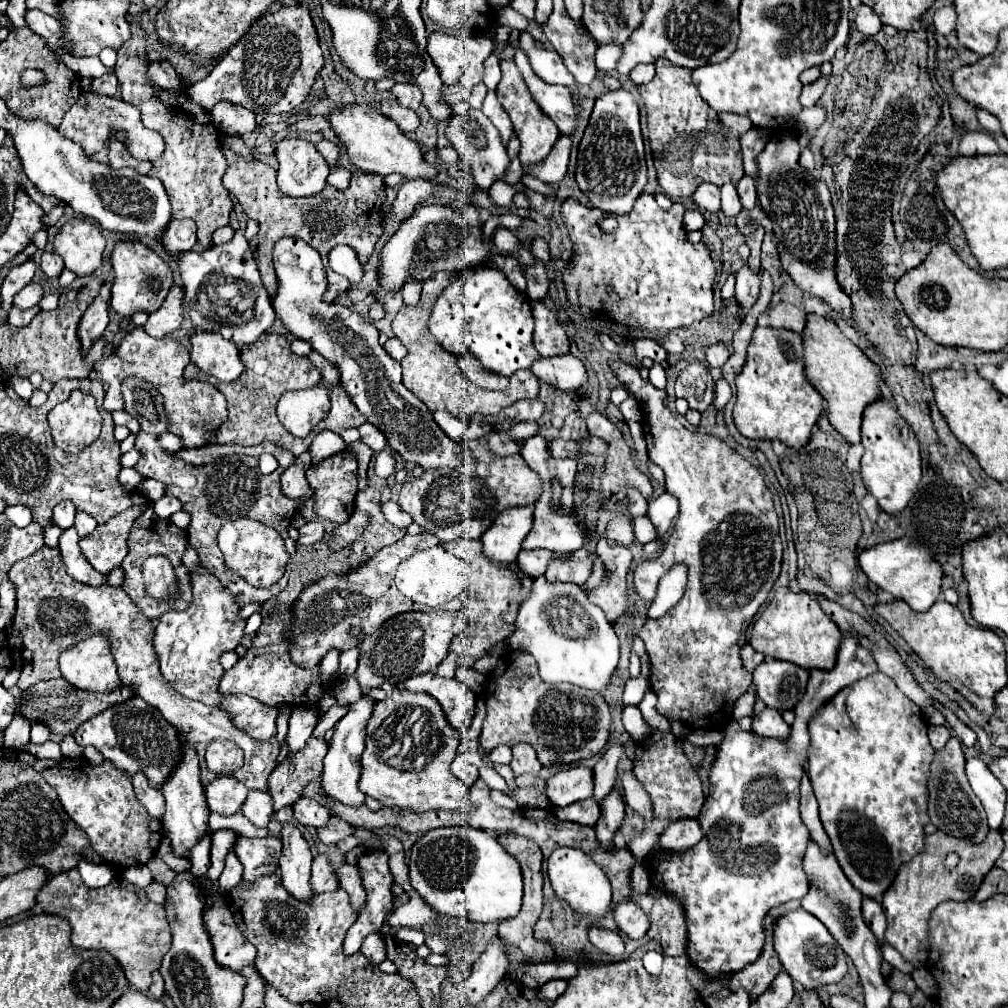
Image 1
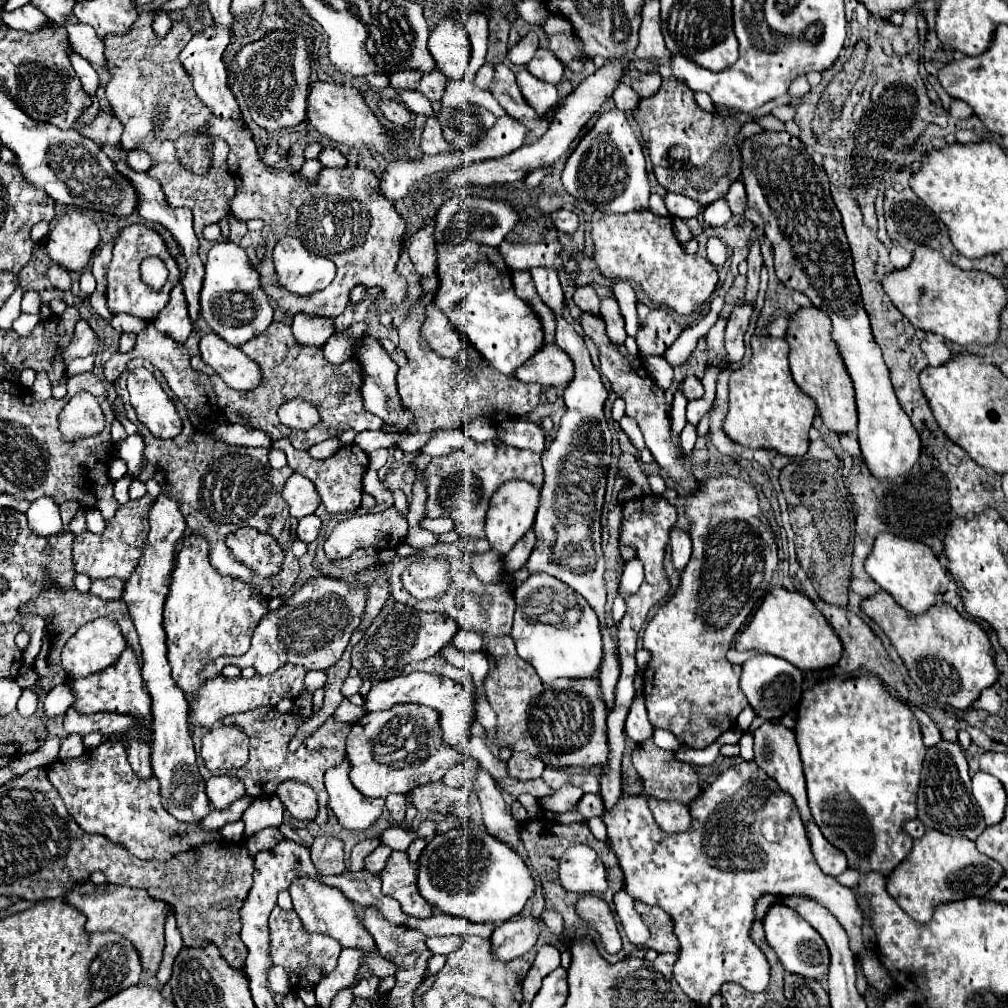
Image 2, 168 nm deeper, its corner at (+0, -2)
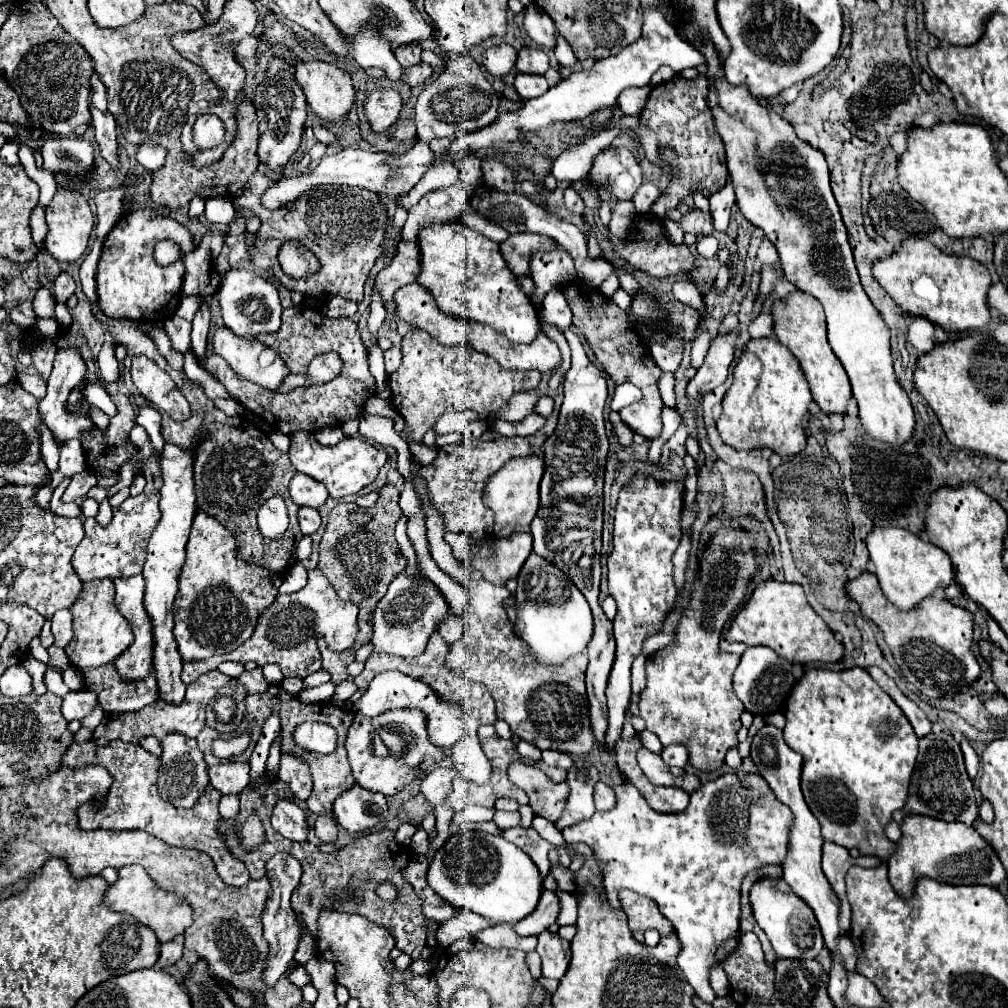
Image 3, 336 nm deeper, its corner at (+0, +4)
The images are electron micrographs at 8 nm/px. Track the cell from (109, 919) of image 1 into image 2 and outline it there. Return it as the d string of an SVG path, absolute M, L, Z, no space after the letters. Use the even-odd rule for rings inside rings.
M91 880L75 882L71 890L63 898L69 906L75 906L81 914L85 914L85 930L89 934L93 932L117 932L123 938L127 938L141 960L143 970L157 972L159 962L163 958L163 924L165 924L165 902L151 898L145 890L135 890L127 886L111 886L109 882L95 886Z

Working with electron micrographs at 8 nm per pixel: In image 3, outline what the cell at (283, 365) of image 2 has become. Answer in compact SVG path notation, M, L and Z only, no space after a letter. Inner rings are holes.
M305 304L285 308L281 320L283 324L275 334L259 334L257 340L263 340L267 346L277 348L293 374L303 374L315 356L325 354L329 350L339 352L339 356L343 358L341 374L325 386L301 386L291 390L289 394L279 394L235 376L221 356L209 356L205 360L205 366L229 390L229 394L235 396L239 404L249 408L253 414L263 416L263 420L275 428L281 424L281 432L285 434L301 430L315 432L323 426L341 426L351 418L359 418L359 412L363 412L365 408L365 400L375 394L375 378L369 372L367 350L357 332L357 324L351 318L329 318L323 312Z

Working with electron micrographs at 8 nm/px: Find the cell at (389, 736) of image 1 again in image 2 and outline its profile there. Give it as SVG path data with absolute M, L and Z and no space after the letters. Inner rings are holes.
M395 704L389 710L367 712L357 724L351 726L351 732L347 736L347 758L351 760L349 778L353 786L357 786L359 792L369 798L385 798L387 794L409 794L419 786L441 782L443 774L457 762L461 762L459 750L451 748L441 736L437 710L423 704Z

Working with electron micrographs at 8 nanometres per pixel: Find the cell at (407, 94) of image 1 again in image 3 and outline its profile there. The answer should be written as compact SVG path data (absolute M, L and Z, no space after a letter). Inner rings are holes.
M413 42L393 48L393 54L395 54L395 58L399 60L399 64L401 64L403 68L409 68L409 66L421 62L421 58L419 58L421 46L419 46L419 44L413 44Z

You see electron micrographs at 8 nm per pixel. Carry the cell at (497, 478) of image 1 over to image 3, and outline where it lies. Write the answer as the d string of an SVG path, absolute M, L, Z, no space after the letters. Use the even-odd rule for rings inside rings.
M487 430L485 440L469 438L469 440L461 440L459 444L439 448L433 464L419 468L419 476L427 484L427 492L429 492L429 500L433 502L433 508L441 512L445 530L465 532L475 540L489 538L493 528L493 512L481 500L483 484L507 460L515 456L529 456L529 454L533 454L533 450L527 438L507 438L495 430Z

